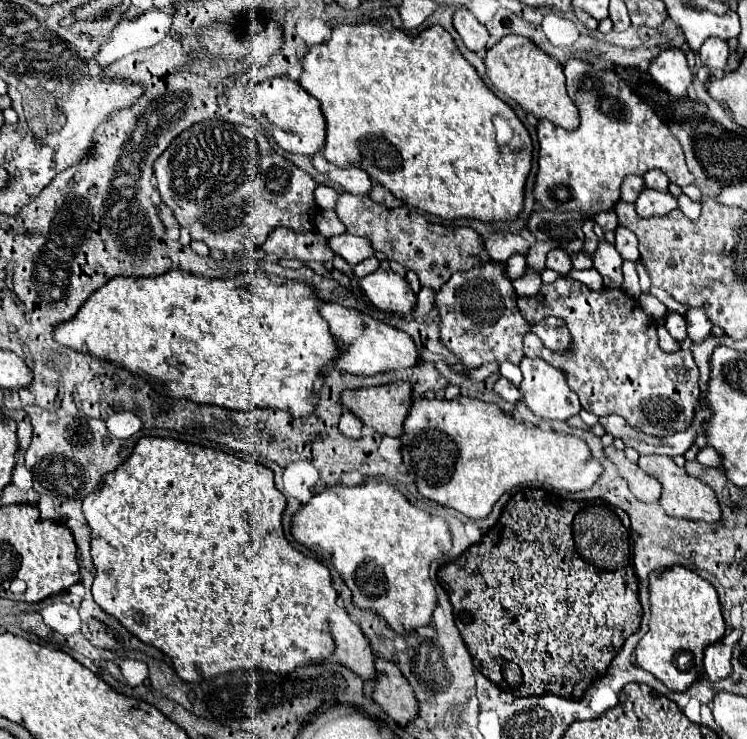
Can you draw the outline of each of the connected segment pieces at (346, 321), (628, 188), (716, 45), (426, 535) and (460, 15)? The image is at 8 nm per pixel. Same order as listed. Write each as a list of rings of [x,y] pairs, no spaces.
[[[321,303],[321,315],[325,321],[329,321],[329,329],[343,351],[343,355],[335,361],[335,367],[341,371],[353,375],[377,375],[393,369],[417,367],[421,361],[413,339],[405,331],[383,323],[369,313],[361,313],[359,309],[347,309],[339,303]]]
[[[629,175],[629,177],[623,181],[623,185],[621,185],[621,199],[627,201],[627,203],[635,203],[637,197],[639,197],[639,193],[643,191],[643,187],[645,187],[643,177],[639,177],[639,175]]]
[[[709,37],[701,45],[699,55],[701,55],[703,65],[709,65],[711,69],[723,69],[727,63],[727,57],[729,57],[727,41],[721,41],[719,37]]]
[[[367,481],[361,485],[337,483],[325,487],[293,513],[291,535],[297,543],[317,549],[323,559],[331,561],[347,587],[353,591],[353,603],[359,609],[375,609],[399,635],[411,633],[417,627],[431,623],[431,615],[437,605],[437,593],[429,581],[429,565],[435,557],[449,553],[451,529],[445,519],[411,505],[407,497],[393,485]]]
[[[465,7],[457,9],[457,13],[455,13],[455,17],[453,17],[453,25],[455,25],[457,33],[461,35],[465,47],[467,47],[469,51],[481,51],[481,49],[487,47],[489,33],[487,33],[487,29],[477,21],[477,17],[475,17],[469,9],[465,9]]]

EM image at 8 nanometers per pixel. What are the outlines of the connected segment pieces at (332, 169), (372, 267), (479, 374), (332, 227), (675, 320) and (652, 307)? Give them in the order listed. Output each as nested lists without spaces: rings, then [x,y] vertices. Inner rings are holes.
[[[323,153],[313,155],[313,167],[321,173],[325,173],[331,181],[339,183],[347,193],[359,193],[359,195],[367,195],[371,191],[371,179],[369,175],[359,169],[359,167],[347,167],[347,169],[339,169],[331,163],[327,163],[327,159],[323,157]]]
[[[370,257],[354,267],[354,274],[358,278],[362,278],[373,273],[380,267],[380,261],[375,257]]]
[[[496,362],[482,365],[476,369],[465,368],[465,372],[469,374],[472,379],[477,381],[484,381],[491,374],[497,373],[498,371],[499,371],[499,364]]]
[[[321,211],[317,217],[315,217],[315,227],[319,233],[323,233],[327,239],[333,237],[333,235],[341,235],[345,229],[343,229],[343,223],[337,221],[335,217],[335,211]]]
[[[667,311],[665,315],[665,327],[667,331],[677,339],[677,341],[685,341],[687,339],[687,331],[685,331],[685,319],[677,313],[677,311]]]
[[[641,295],[641,309],[643,309],[647,315],[655,317],[655,319],[659,319],[659,317],[667,311],[653,295]]]

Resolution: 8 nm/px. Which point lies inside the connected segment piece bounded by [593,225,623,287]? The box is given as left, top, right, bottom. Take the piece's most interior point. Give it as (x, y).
(608, 262)

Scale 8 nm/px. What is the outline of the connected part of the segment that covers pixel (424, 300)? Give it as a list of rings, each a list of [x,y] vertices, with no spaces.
[[[421,287],[421,291],[419,291],[419,305],[415,307],[413,319],[423,317],[423,315],[431,313],[433,309],[435,309],[435,291],[429,289],[429,287]]]

